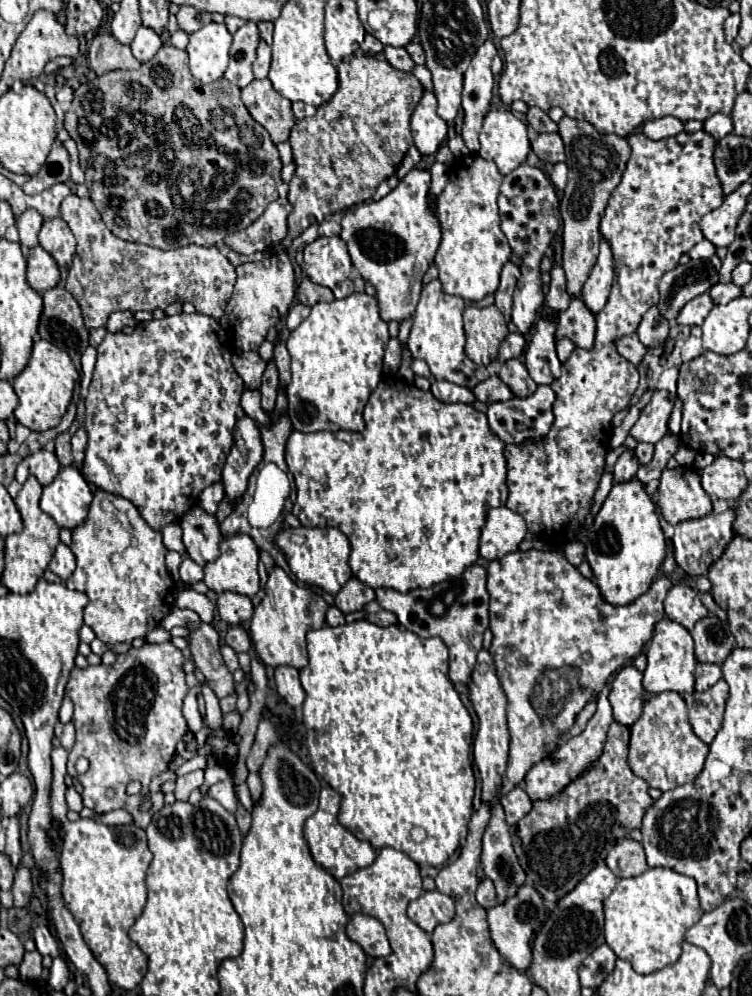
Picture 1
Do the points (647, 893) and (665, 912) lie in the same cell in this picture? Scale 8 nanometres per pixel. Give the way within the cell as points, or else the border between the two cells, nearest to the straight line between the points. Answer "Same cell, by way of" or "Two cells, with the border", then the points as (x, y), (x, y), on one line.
Same cell, by way of (658, 902)

